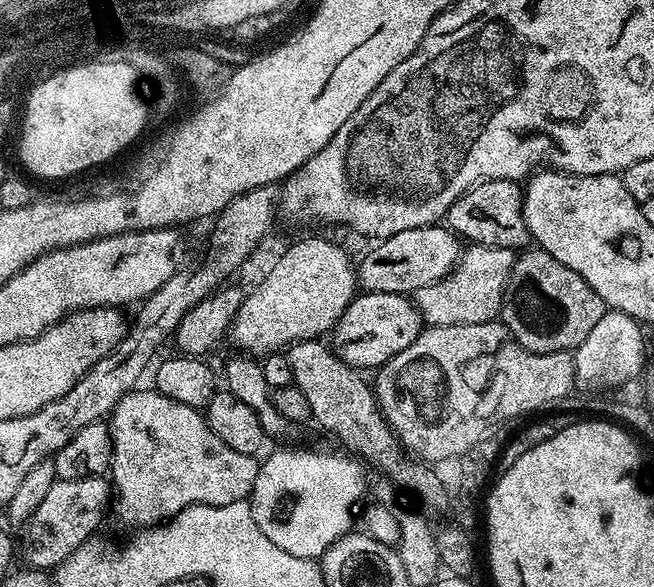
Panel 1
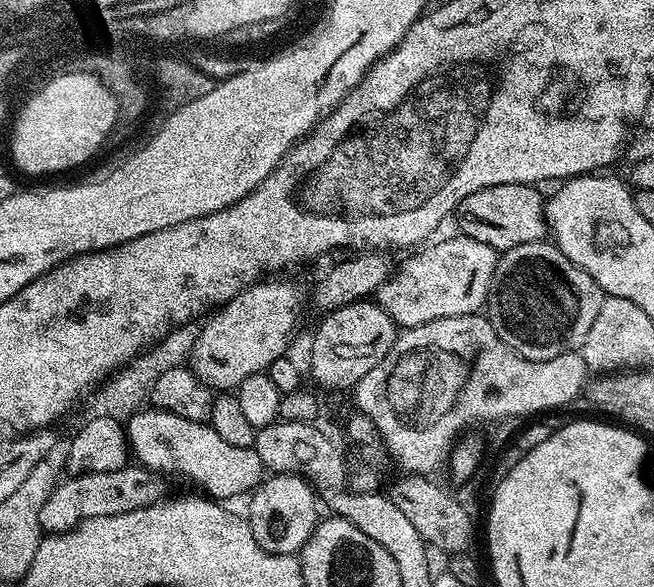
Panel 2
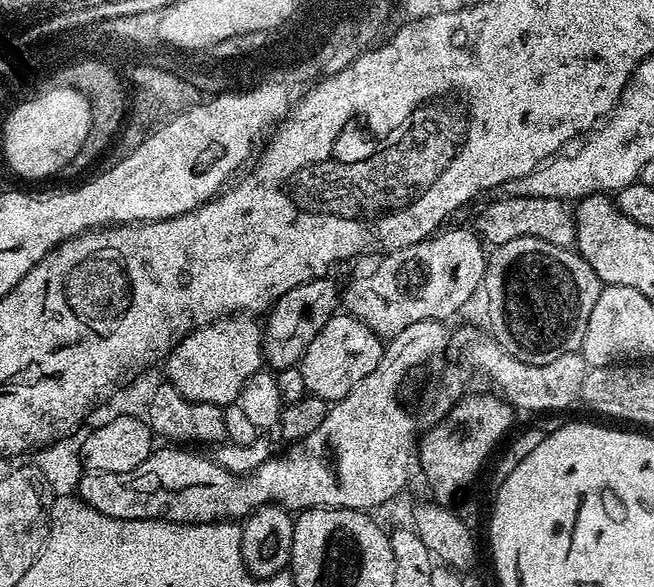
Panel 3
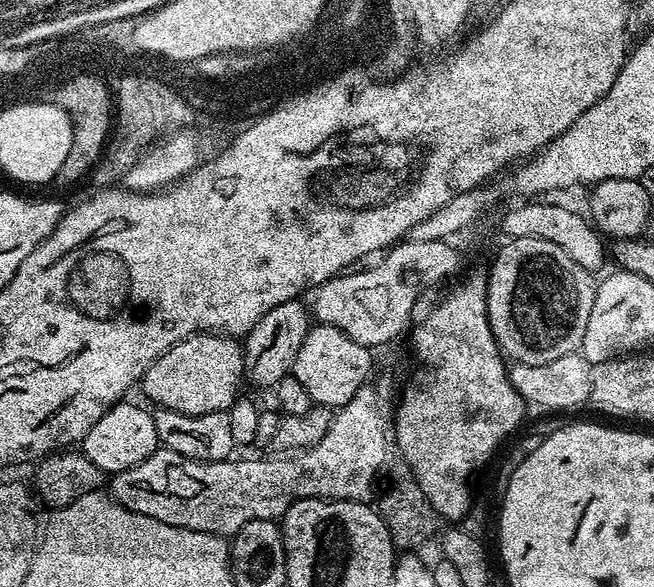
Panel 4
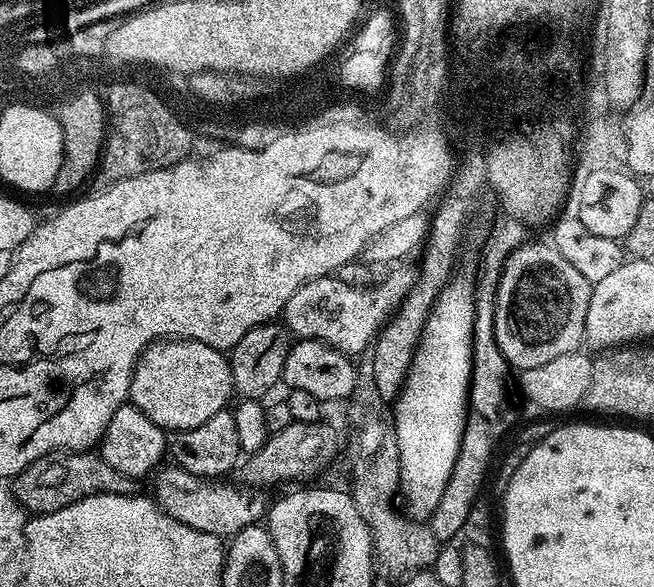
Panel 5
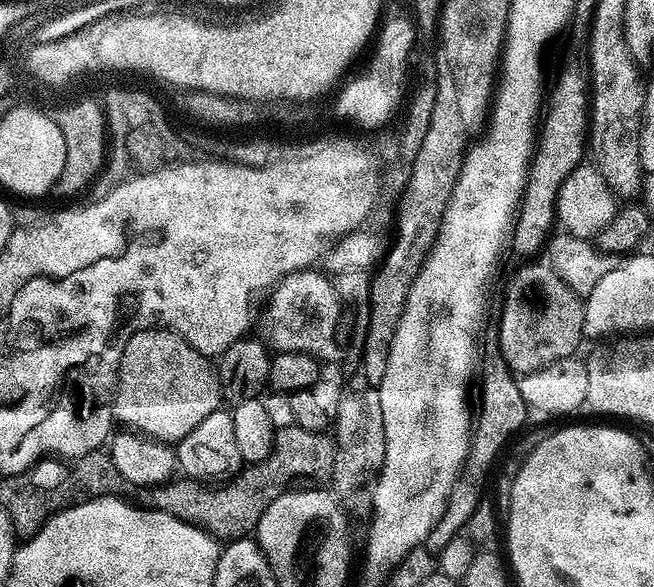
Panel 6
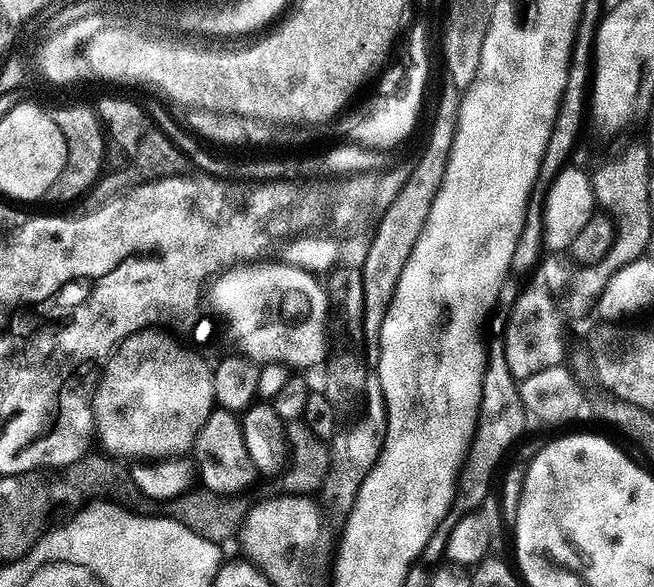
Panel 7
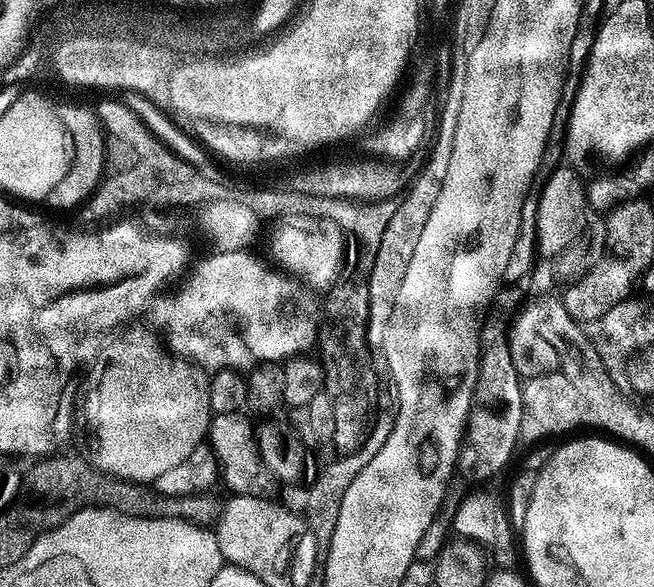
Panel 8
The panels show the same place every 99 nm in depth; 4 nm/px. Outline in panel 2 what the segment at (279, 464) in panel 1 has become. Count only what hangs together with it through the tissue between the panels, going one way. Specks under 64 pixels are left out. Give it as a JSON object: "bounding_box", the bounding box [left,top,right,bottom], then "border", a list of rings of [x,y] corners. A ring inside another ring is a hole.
{"bounding_box":[246,474,318,554],"border":[[[272,474],[261,480],[251,493],[246,519],[258,546],[270,554],[299,553],[317,526],[318,496],[311,483],[295,474]]]}

